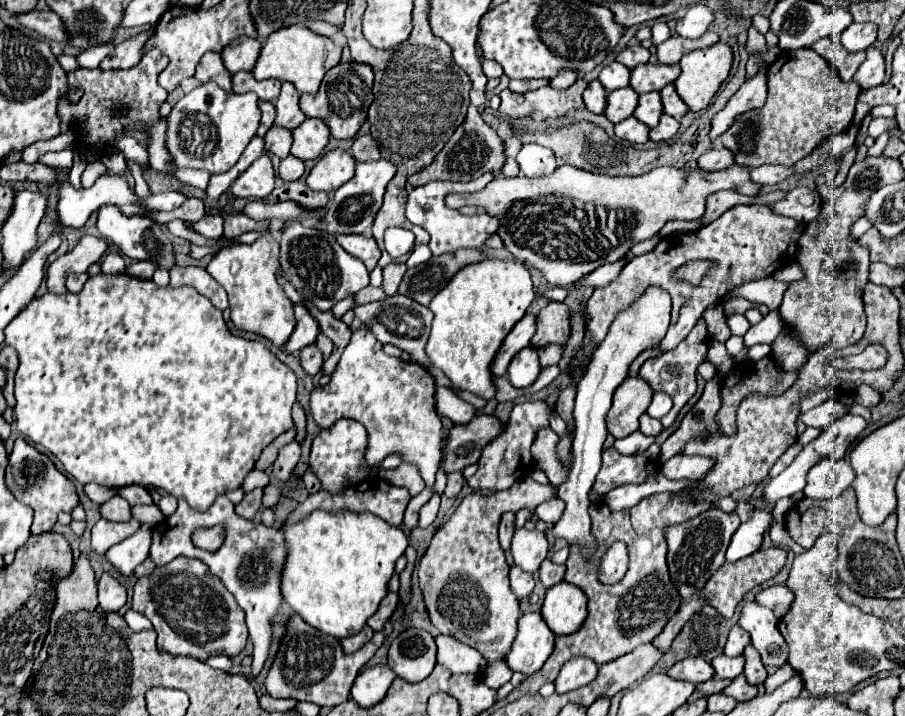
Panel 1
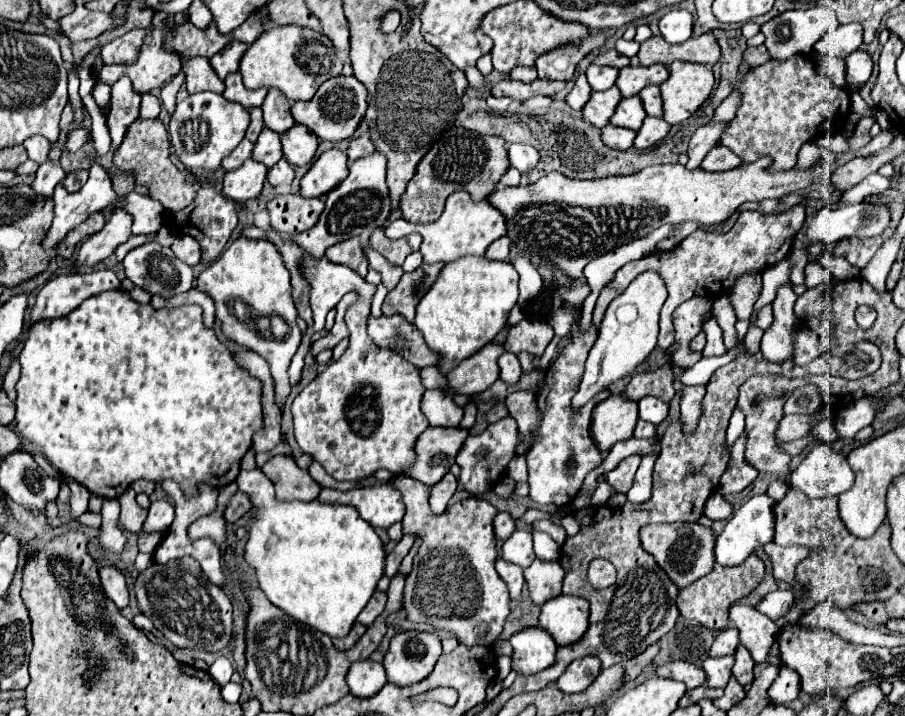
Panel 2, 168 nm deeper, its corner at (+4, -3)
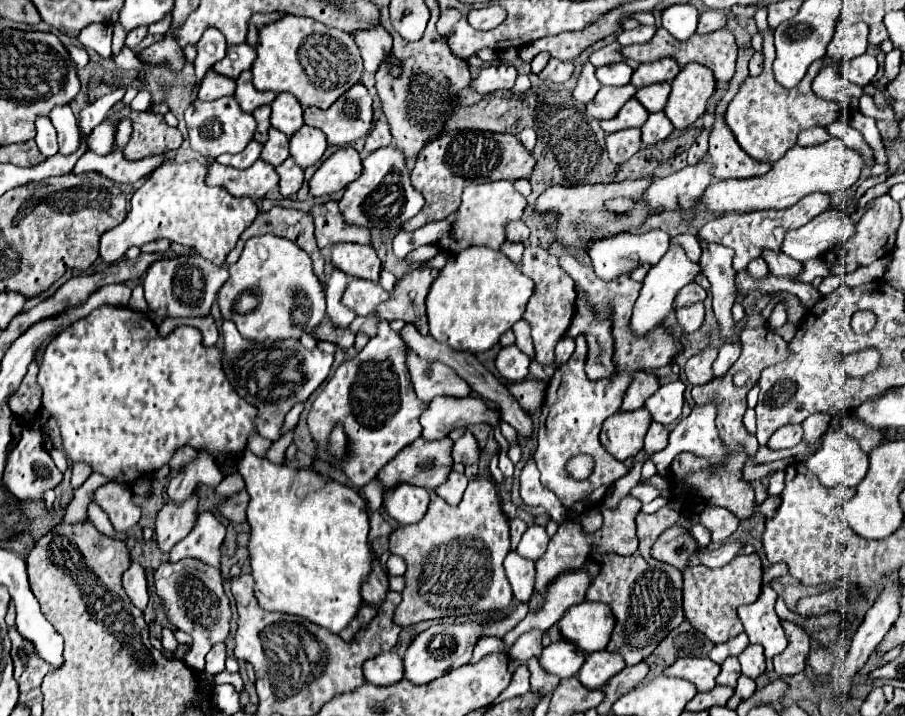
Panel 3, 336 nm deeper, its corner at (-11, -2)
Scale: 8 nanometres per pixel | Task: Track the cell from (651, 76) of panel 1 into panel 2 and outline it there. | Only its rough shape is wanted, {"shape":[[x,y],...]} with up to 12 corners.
{"shape":[[664,65],[624,67],[616,79],[622,97],[638,95],[648,85],[662,85]]}

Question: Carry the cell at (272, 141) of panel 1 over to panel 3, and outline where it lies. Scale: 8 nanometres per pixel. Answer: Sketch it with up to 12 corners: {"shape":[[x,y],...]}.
{"shape":[[269,128],[261,158],[279,166],[289,158],[289,138]]}

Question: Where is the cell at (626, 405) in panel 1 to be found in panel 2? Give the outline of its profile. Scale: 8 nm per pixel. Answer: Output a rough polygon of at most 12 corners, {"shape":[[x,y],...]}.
{"shape":[[610,395],[592,411],[600,451],[632,437],[638,403]]}

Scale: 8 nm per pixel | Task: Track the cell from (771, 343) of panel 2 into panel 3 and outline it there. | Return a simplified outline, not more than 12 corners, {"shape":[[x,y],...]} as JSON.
{"shape":[[763,252],[773,276],[797,280],[803,264],[787,254]]}

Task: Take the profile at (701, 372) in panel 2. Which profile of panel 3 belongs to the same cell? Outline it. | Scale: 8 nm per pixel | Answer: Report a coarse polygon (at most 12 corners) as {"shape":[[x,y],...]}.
{"shape":[[663,384],[647,398],[655,422],[667,426],[681,416],[685,384]]}

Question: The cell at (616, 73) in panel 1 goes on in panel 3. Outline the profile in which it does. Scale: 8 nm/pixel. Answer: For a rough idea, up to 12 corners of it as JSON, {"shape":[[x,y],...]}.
{"shape":[[625,62],[597,68],[603,86],[629,84],[633,68]]}

